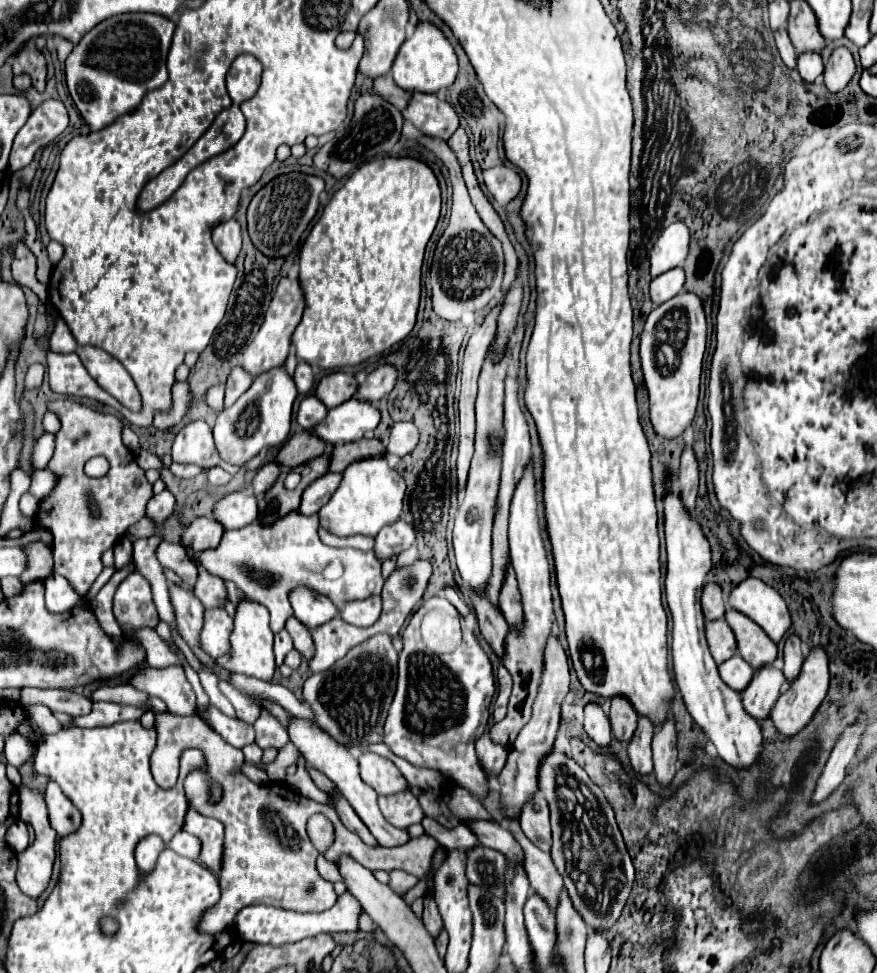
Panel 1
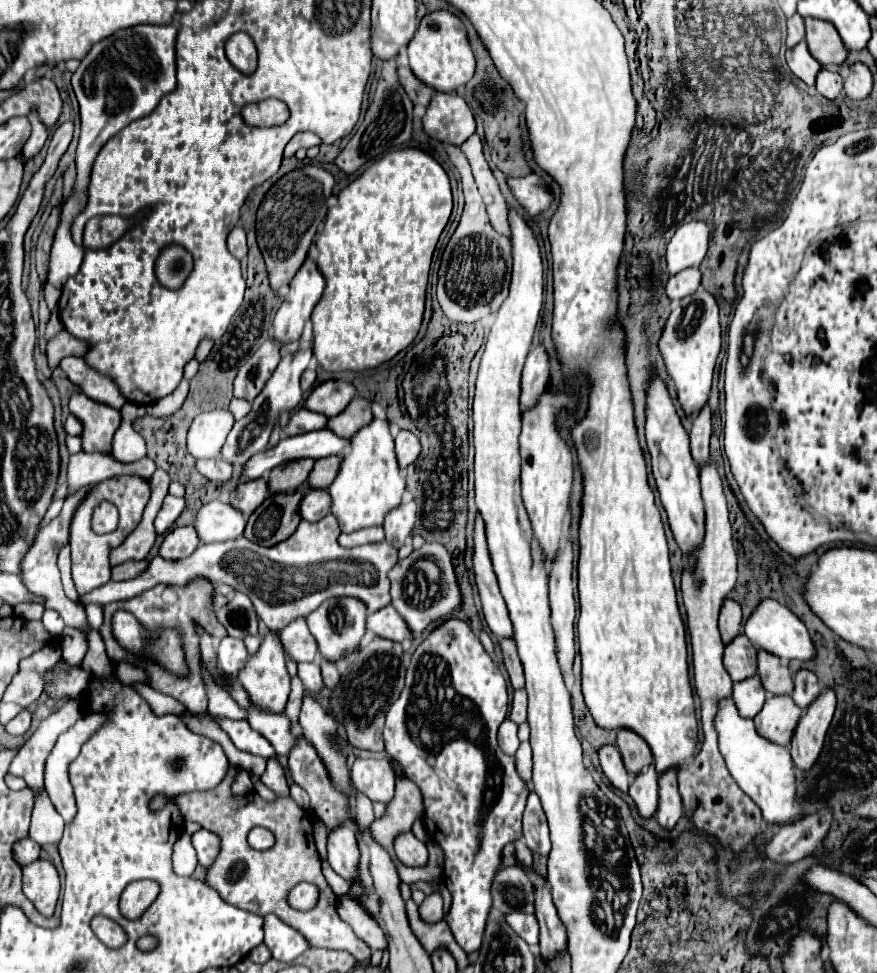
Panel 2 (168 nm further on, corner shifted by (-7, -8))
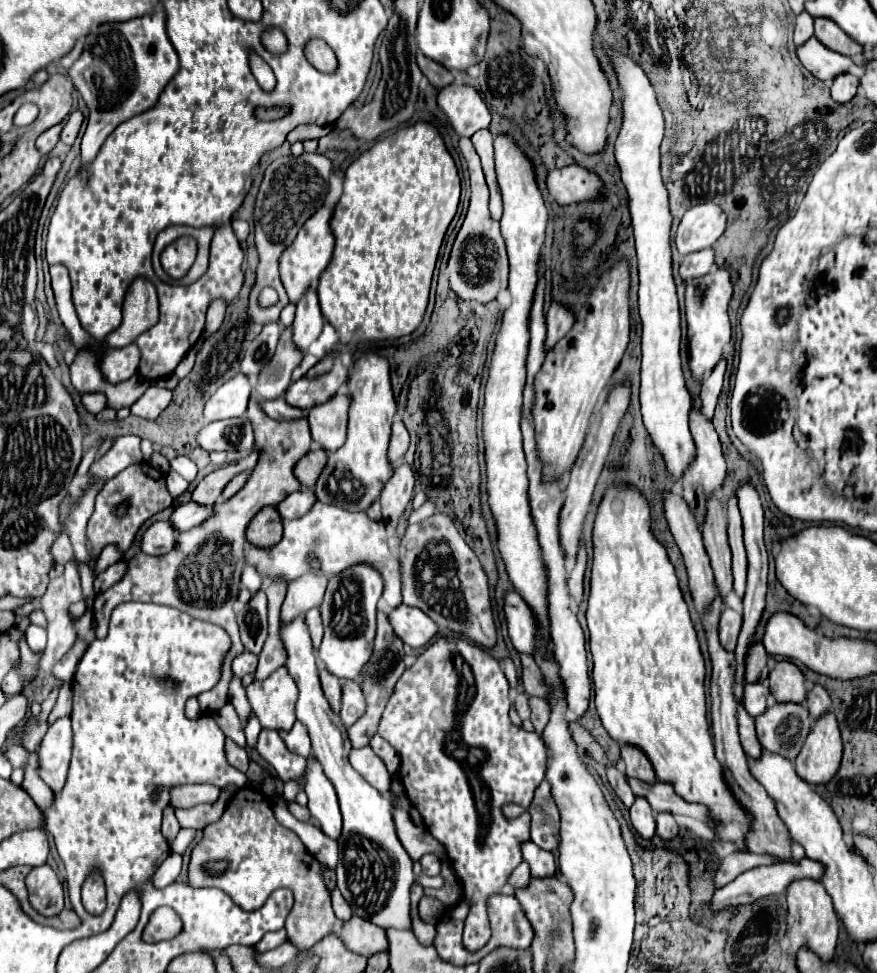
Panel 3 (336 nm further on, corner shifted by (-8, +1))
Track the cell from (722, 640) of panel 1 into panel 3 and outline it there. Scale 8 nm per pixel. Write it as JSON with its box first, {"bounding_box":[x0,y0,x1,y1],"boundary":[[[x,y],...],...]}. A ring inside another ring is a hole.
{"bounding_box":[744,643,770,683],"boundary":[[[752,643],[748,647],[748,663],[744,667],[744,681],[746,683],[756,683],[756,681],[766,681],[770,669],[768,669],[768,653],[764,651],[762,643]]]}

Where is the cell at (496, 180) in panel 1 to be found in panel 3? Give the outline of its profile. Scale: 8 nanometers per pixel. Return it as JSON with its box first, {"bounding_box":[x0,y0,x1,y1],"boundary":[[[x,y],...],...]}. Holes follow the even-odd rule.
{"bounding_box":[546,165,600,205],"boundary":[[[568,165],[548,171],[546,187],[554,203],[572,205],[596,197],[600,191],[600,179],[594,173],[588,173],[584,167]]]}

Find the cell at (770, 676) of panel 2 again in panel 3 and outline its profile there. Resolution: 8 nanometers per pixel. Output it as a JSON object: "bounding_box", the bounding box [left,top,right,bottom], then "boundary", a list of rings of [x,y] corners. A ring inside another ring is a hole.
{"bounding_box":[768,661,806,703],"boundary":[[[792,661],[774,663],[774,669],[768,675],[768,683],[776,701],[802,703],[806,699],[804,675]]]}

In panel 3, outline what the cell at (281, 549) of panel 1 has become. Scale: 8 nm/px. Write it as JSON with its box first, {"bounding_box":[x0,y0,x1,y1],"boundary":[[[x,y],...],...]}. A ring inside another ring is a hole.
{"bounding_box":[244,501,402,609],"boundary":[[[316,501],[314,507],[308,511],[308,515],[300,517],[300,519],[292,519],[292,521],[284,521],[284,537],[282,541],[276,545],[276,547],[256,547],[252,543],[246,541],[246,547],[244,547],[244,561],[246,565],[250,567],[256,567],[258,575],[264,579],[264,581],[274,581],[276,577],[284,579],[286,585],[290,585],[294,579],[306,575],[312,571],[310,563],[308,563],[308,555],[314,553],[320,561],[320,571],[328,577],[332,575],[338,575],[340,571],[346,571],[348,567],[356,565],[356,563],[372,563],[372,567],[376,567],[384,579],[384,593],[382,593],[382,603],[388,605],[388,609],[394,609],[402,603],[402,597],[400,597],[400,569],[398,569],[398,559],[390,547],[390,539],[396,535],[396,527],[390,527],[386,521],[370,521],[366,513],[348,513],[340,507],[332,507],[328,503],[320,503]]]}

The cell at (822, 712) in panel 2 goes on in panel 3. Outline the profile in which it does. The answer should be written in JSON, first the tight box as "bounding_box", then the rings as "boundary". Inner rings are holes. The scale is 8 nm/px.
{"bounding_box":[794,711,842,783],"boundary":[[[832,711],[818,717],[800,755],[794,759],[796,773],[806,783],[826,783],[834,777],[842,759],[842,739]]]}

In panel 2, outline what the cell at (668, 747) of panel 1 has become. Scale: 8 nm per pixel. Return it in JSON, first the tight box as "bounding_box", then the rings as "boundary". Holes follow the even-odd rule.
{"bounding_box":[657,768,683,830],"boundary":[[[671,768],[671,772],[663,772],[659,776],[659,808],[657,808],[657,822],[661,828],[673,830],[679,818],[683,816],[683,806],[679,800],[677,790],[677,770]]]}

